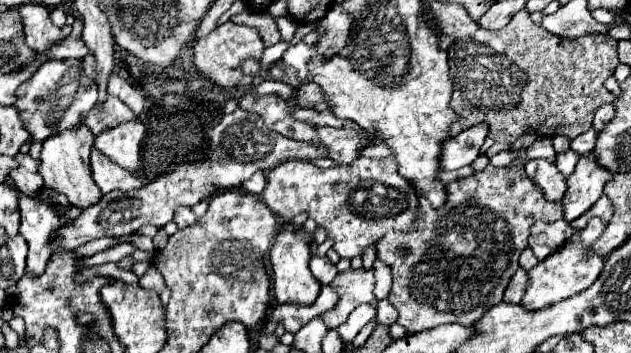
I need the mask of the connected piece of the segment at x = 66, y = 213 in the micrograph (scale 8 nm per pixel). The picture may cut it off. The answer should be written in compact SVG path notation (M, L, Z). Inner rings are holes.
M44 188L38 196L30 198L26 194L20 194L20 212L22 212L22 224L20 224L20 234L26 238L28 242L28 258L26 258L26 276L30 278L38 278L38 274L42 274L42 270L46 268L46 262L50 260L50 236L64 226L66 222L72 222L74 218L80 216L80 208L74 208L66 202L66 198L62 194L50 192L48 188Z

